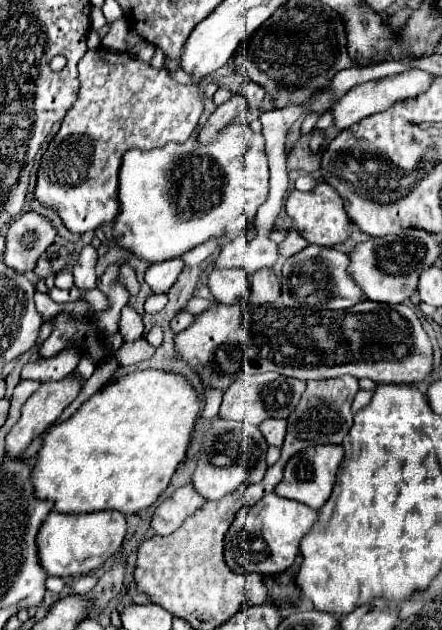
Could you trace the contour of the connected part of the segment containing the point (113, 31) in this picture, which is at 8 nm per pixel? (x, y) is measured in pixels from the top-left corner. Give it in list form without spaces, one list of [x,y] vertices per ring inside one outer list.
[[[118,19],[110,25],[110,31],[108,35],[102,39],[102,45],[106,49],[112,49],[112,51],[126,51],[126,33],[128,33],[128,21],[126,19]]]

